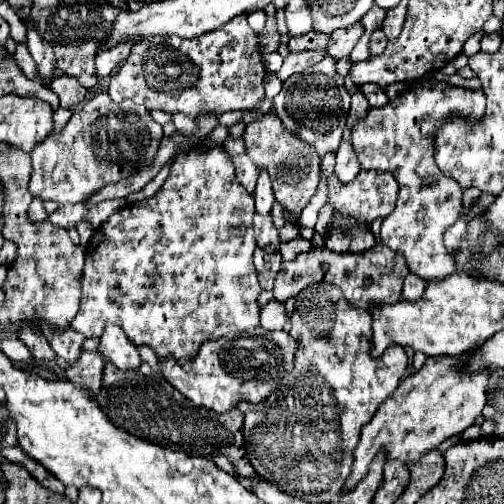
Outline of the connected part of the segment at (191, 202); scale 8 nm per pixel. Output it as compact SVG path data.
M214 147L208 153L198 153L198 151L188 151L176 155L172 161L172 169L160 191L144 201L130 203L122 209L118 209L114 215L108 217L106 223L102 223L88 247L86 247L86 263L82 269L80 277L80 289L82 289L82 299L80 299L80 309L70 323L70 327L86 337L102 337L102 331L106 323L114 323L124 329L124 333L130 337L130 341L136 347L150 347L160 359L178 359L178 363L186 363L194 359L198 353L198 347L202 347L204 341L208 339L220 339L226 337L230 331L250 331L260 325L260 309L258 309L258 295L260 295L260 283L258 283L258 271L252 263L252 253L256 249L254 243L254 233L252 233L252 217L254 217L254 197L246 193L246 189L236 181L234 177L234 165L230 155L222 147Z

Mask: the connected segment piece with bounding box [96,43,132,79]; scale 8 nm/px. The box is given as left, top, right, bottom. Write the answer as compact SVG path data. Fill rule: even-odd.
M122 43L118 47L112 47L112 49L106 49L106 51L100 51L98 57L96 57L96 71L98 71L98 79L102 77L108 77L130 53L130 43Z

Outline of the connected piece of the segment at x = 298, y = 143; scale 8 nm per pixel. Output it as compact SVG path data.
M274 111L258 115L254 121L250 121L246 125L246 131L244 131L242 139L244 139L244 145L246 145L248 157L256 163L256 167L270 173L276 201L284 209L300 213L306 207L306 203L310 201L310 197L314 195L316 185L318 185L320 159L316 157L314 147L310 147L306 141L292 135L282 125L278 115L274 115Z

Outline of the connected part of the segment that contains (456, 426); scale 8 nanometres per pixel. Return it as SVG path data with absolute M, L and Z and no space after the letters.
M430 357L426 365L416 371L414 375L406 377L392 397L388 397L370 419L368 425L362 427L362 437L358 447L354 449L354 465L352 471L342 487L342 493L356 487L368 473L368 465L372 459L384 451L386 459L398 459L406 467L418 463L422 455L436 449L442 441L452 435L462 433L474 419L482 413L486 405L486 385L488 385L488 371L486 373L460 373L458 367L468 359L462 357Z

